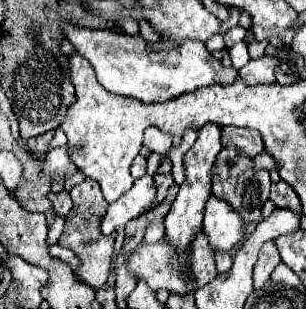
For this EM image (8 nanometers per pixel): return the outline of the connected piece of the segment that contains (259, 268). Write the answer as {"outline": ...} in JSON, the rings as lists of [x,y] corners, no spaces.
{"outline":[[[265,242],[261,252],[259,252],[259,260],[255,264],[255,288],[261,288],[261,284],[269,282],[269,274],[273,272],[273,268],[281,262],[279,252],[275,248],[273,242]]]}

